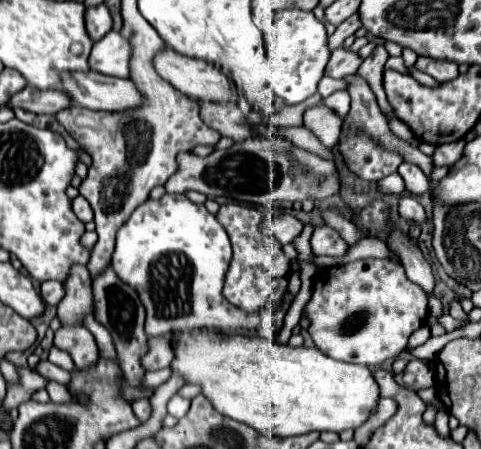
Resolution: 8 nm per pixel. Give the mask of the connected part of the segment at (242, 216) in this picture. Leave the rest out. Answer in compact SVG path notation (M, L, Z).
M232 201L221 205L217 220L223 224L233 244L233 260L227 270L223 296L237 308L249 312L263 308L267 302L281 302L289 280L289 260L275 238L261 234L263 212L252 205Z

